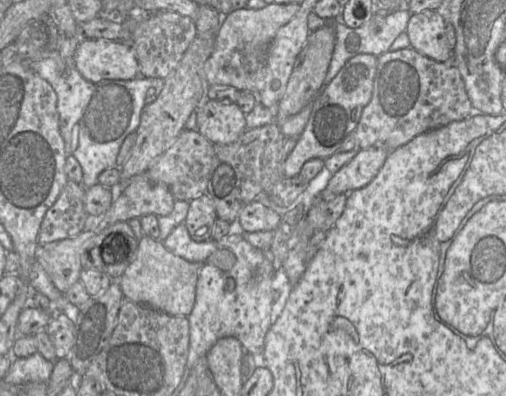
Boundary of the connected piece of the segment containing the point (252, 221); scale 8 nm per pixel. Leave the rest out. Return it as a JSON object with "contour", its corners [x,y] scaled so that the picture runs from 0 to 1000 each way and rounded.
{"contour":[[[500,505],[472,538],[472,571],[482,586],[542,586],[553,563],[555,538],[508,505]]]}

